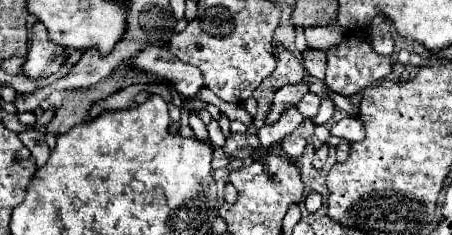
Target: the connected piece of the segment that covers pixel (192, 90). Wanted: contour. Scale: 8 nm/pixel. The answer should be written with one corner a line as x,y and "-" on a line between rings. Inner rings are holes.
151,46
139,52
133,58
135,70
149,72
159,78
167,78
175,84
175,90
181,96
197,96
199,90
205,86
203,74
199,68
191,64
183,64
175,54
171,54
165,46

